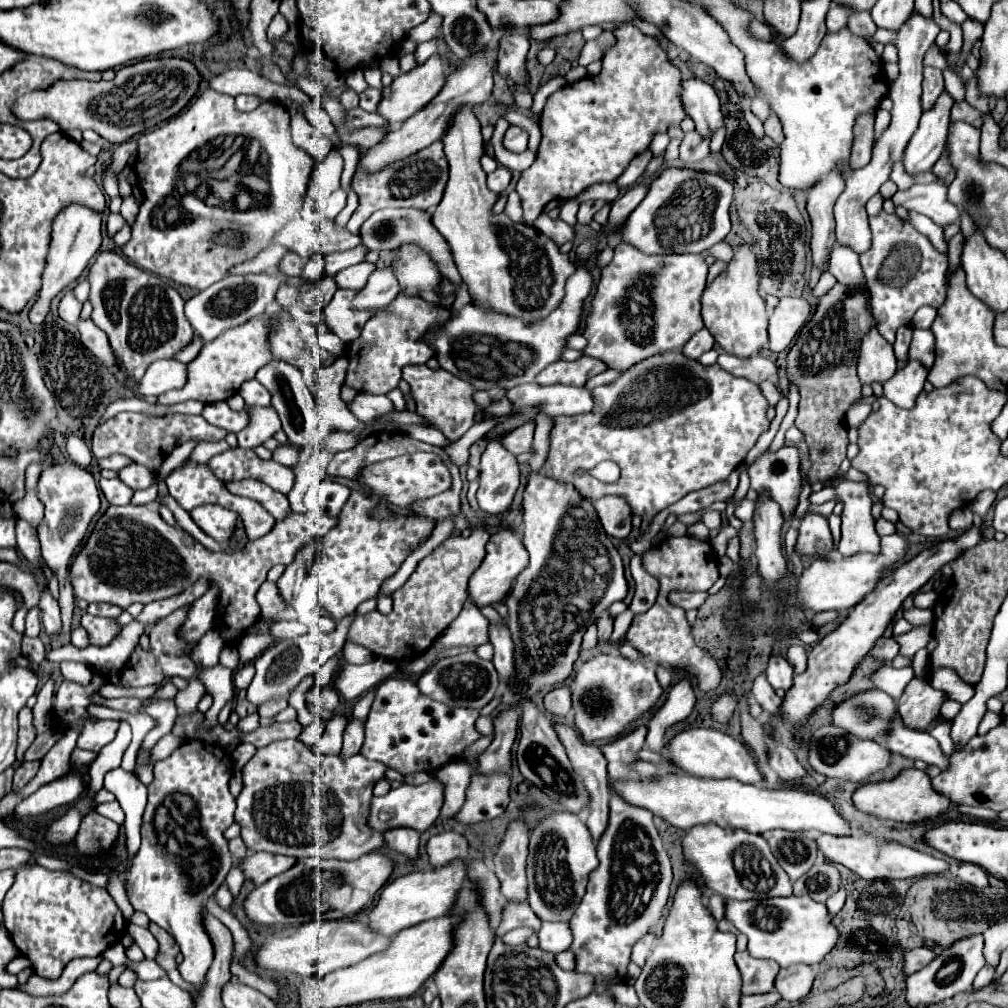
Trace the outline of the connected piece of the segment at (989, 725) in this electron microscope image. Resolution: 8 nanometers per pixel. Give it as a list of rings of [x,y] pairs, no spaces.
[[[987,711],[982,721],[982,735],[989,732],[993,727],[998,726],[1002,722],[1001,715],[992,711]]]

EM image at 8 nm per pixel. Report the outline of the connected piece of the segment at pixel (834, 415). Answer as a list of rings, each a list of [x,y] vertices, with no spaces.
[[[835,284],[827,296],[823,296],[813,312],[813,316],[805,322],[801,332],[797,334],[797,340],[791,346],[791,352],[787,356],[787,374],[789,378],[799,386],[801,402],[799,402],[799,414],[795,420],[795,426],[805,434],[805,442],[809,446],[811,466],[807,470],[807,476],[815,476],[819,480],[819,472],[815,468],[827,468],[827,476],[833,476],[839,472],[841,462],[845,460],[847,452],[847,426],[845,426],[845,412],[861,398],[861,382],[857,378],[857,354],[859,354],[859,340],[867,330],[873,326],[873,316],[869,310],[869,292],[865,286],[843,286]]]

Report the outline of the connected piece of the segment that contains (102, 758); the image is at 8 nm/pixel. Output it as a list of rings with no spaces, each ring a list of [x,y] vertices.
[[[121,720],[121,726],[119,726],[115,740],[111,744],[107,744],[107,748],[103,748],[99,752],[99,758],[91,764],[91,768],[89,768],[89,790],[85,796],[81,796],[77,800],[77,804],[75,804],[77,808],[89,810],[89,802],[91,802],[93,794],[103,788],[103,776],[121,764],[121,756],[123,756],[125,748],[129,746],[129,742],[131,742],[131,726],[125,720]]]

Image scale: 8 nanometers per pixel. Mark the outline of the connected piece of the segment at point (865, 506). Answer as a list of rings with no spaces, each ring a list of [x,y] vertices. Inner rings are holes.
[[[841,480],[837,484],[825,486],[821,492],[814,492],[810,495],[811,505],[821,505],[828,501],[841,502],[843,504],[843,526],[841,526],[841,542],[839,542],[839,554],[841,556],[853,556],[859,552],[879,552],[879,536],[875,532],[875,518],[871,514],[873,500],[869,496],[869,484],[867,482],[851,482]]]

